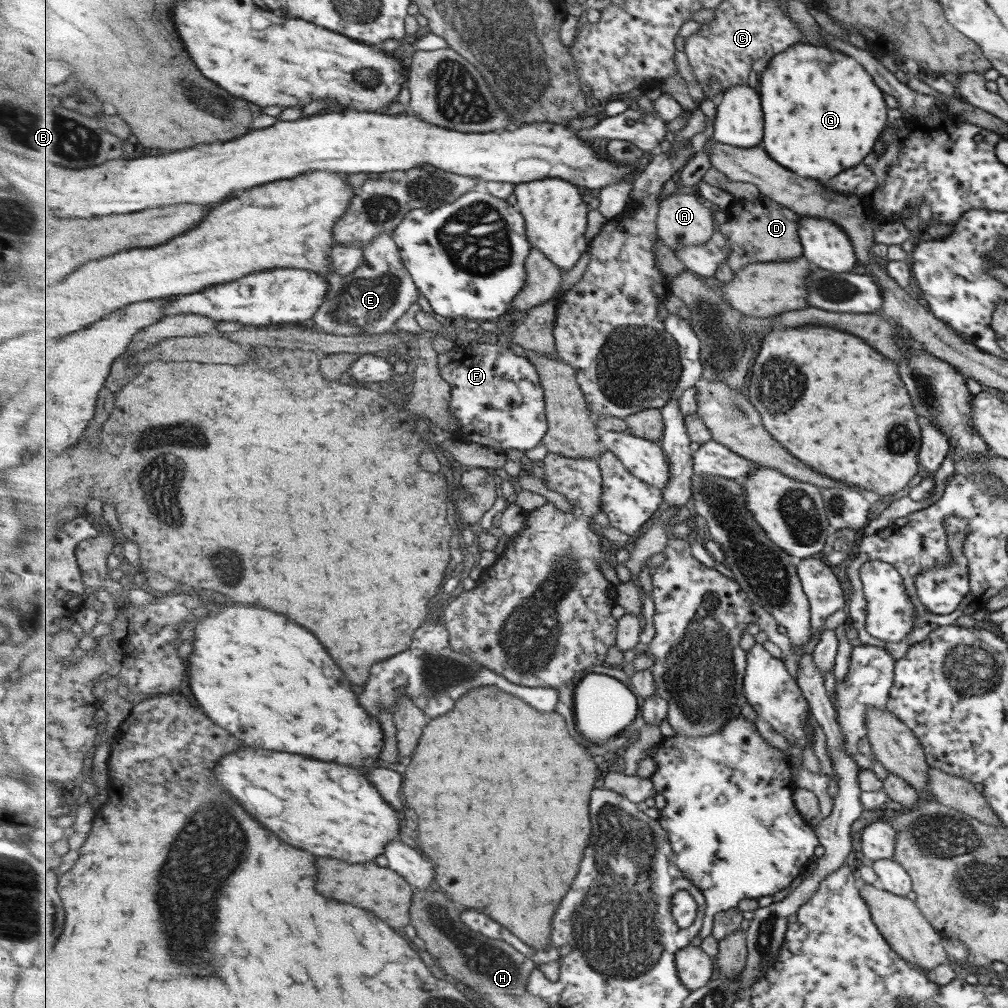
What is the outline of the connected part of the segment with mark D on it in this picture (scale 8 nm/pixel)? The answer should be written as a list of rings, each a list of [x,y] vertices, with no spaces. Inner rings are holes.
[[[764,195],[756,201],[737,199],[729,208],[727,216],[727,221],[719,226],[719,230],[730,238],[732,255],[728,257],[728,264],[735,271],[754,263],[783,262],[804,256],[804,243],[800,237],[803,216],[792,208],[780,205]]]

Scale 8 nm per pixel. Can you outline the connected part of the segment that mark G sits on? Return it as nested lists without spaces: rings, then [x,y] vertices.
[[[807,42],[796,44],[770,60],[767,69],[760,75],[759,86],[764,96],[764,112],[768,116],[764,148],[774,160],[810,180],[828,180],[846,168],[858,166],[870,154],[886,126],[888,110],[884,104],[884,94],[872,82],[872,76],[855,58],[830,52],[828,48]]]

